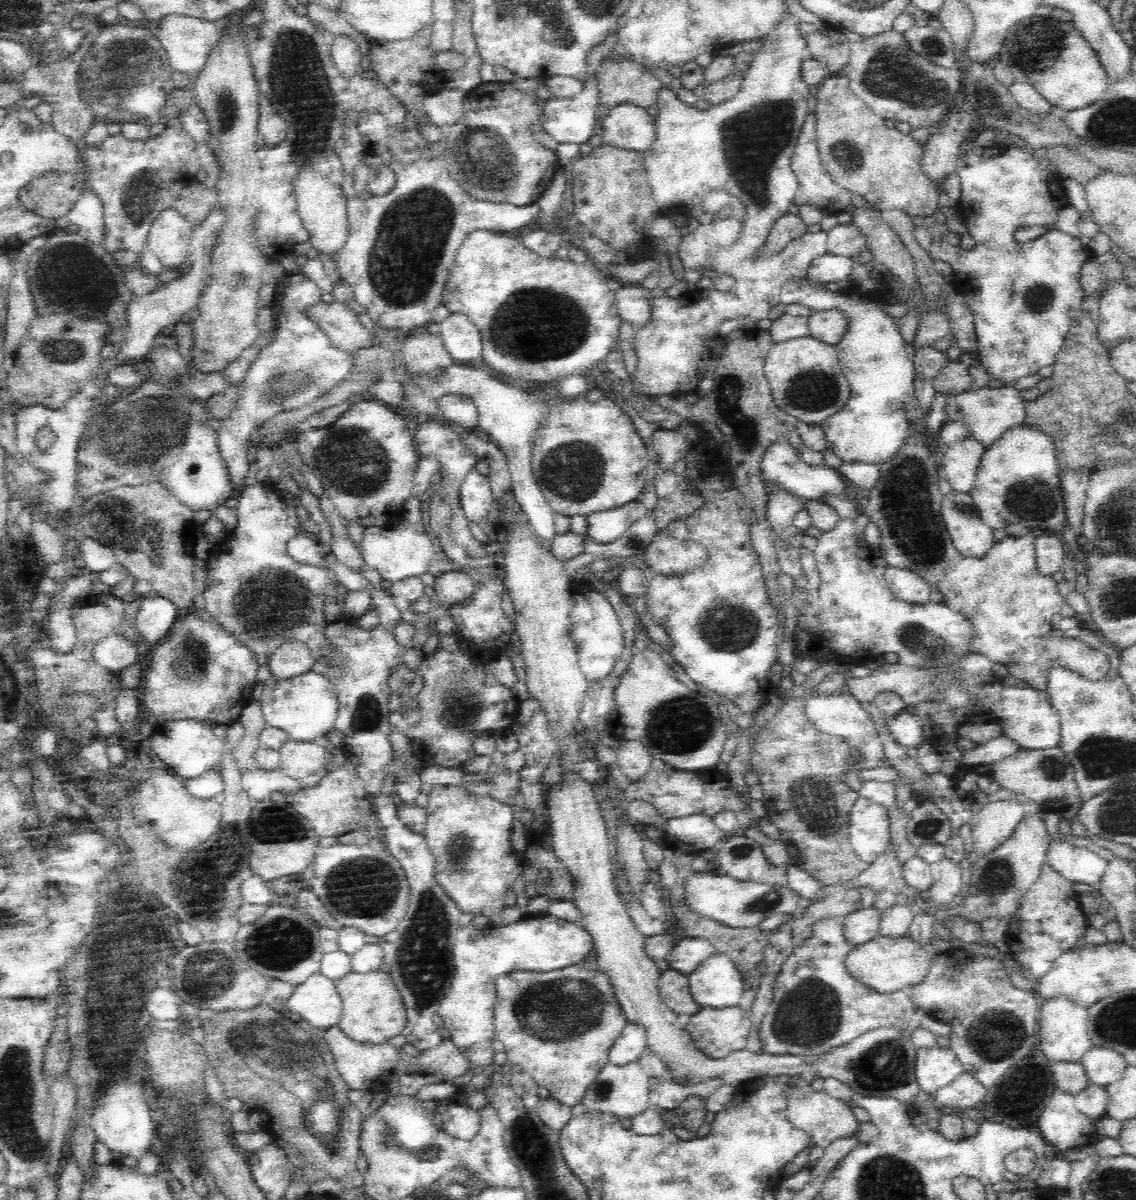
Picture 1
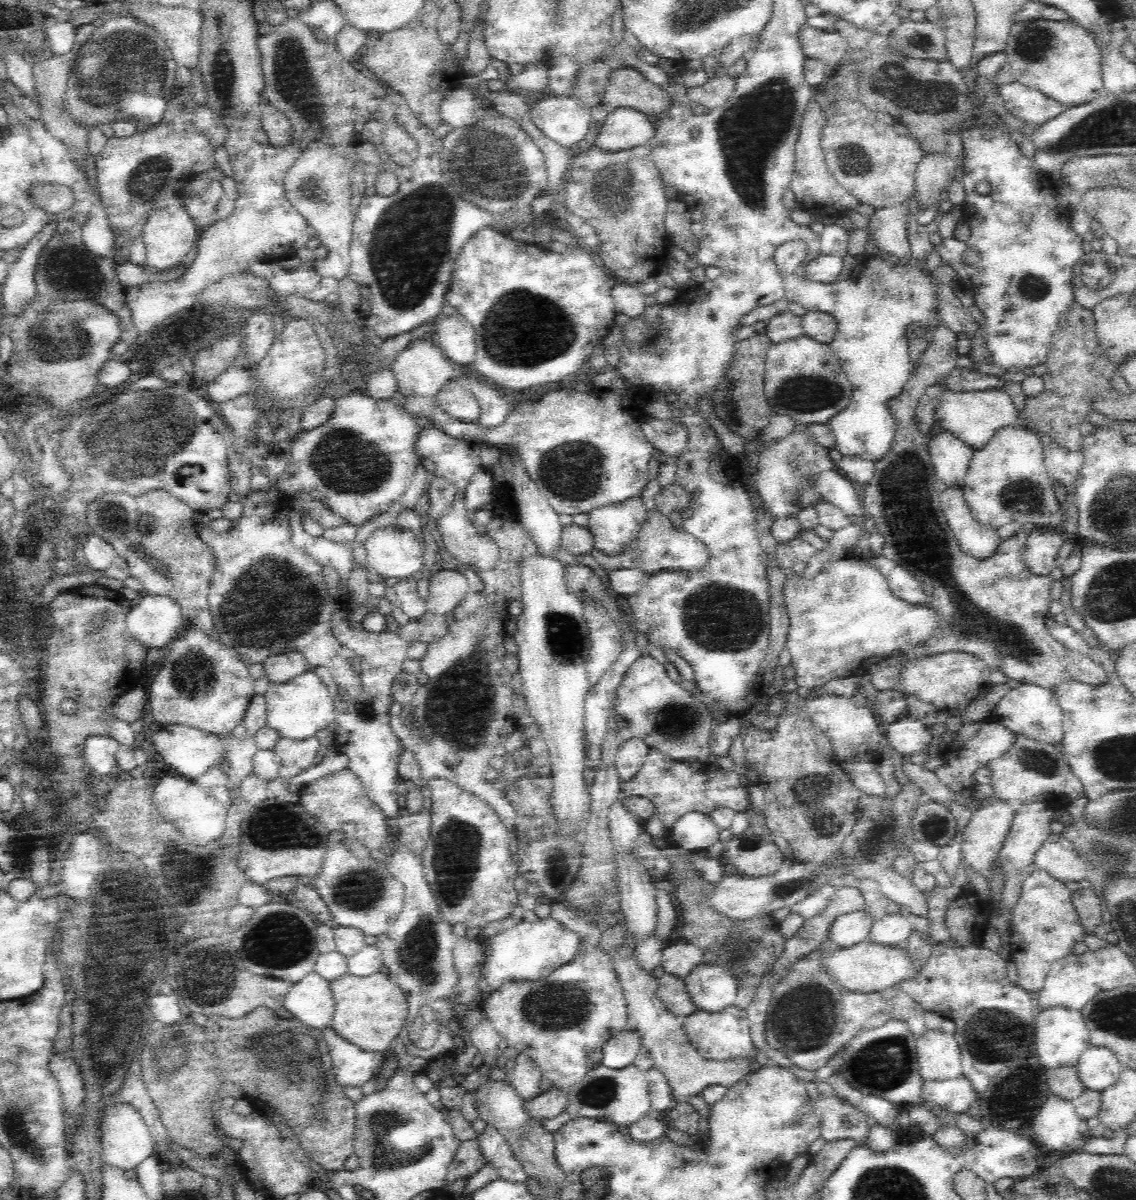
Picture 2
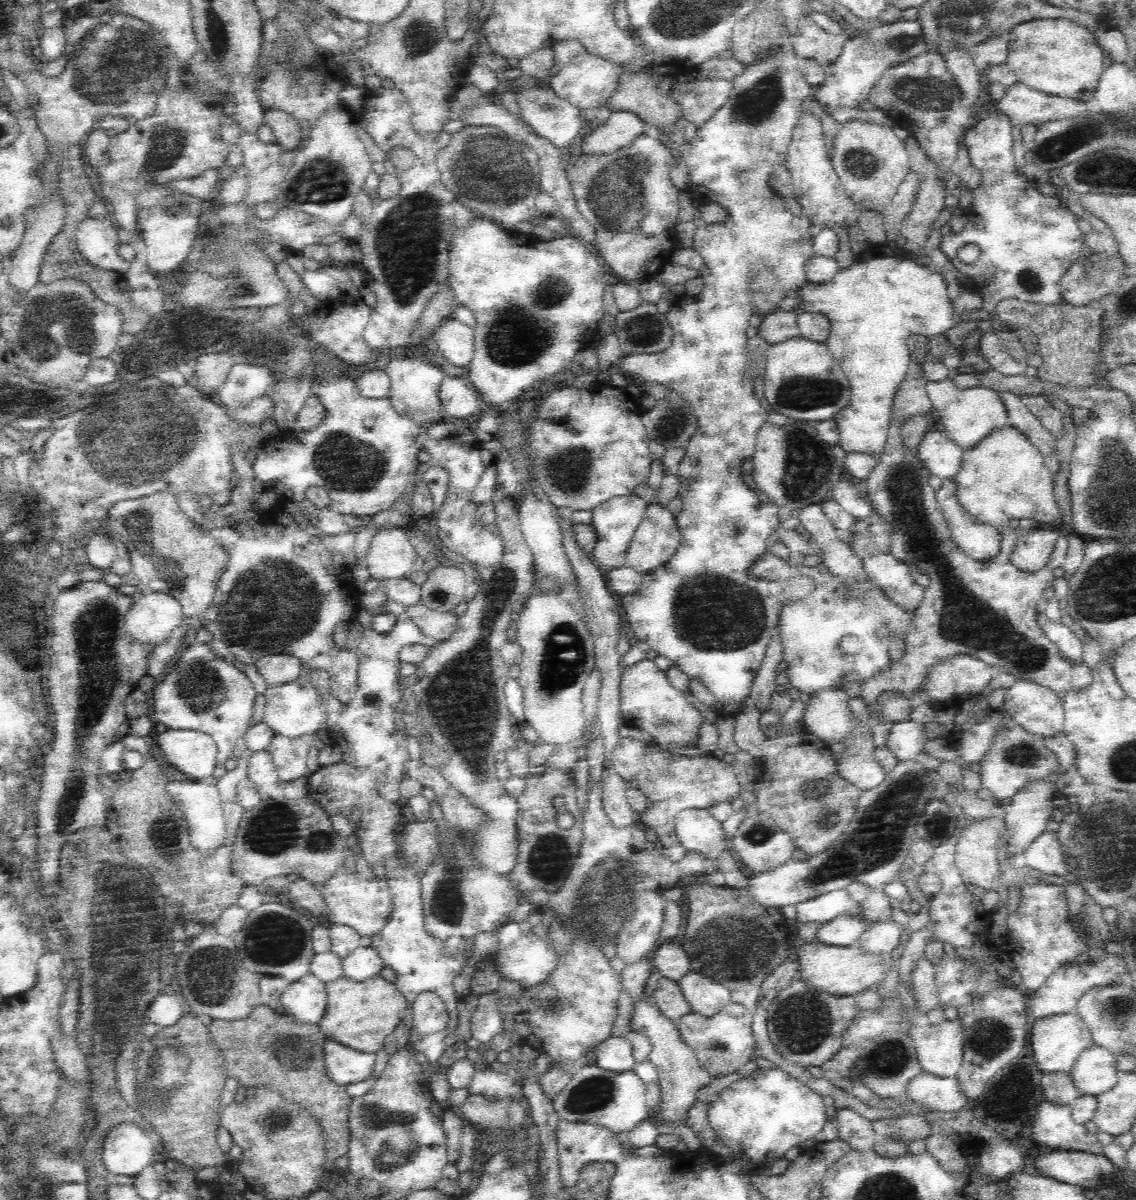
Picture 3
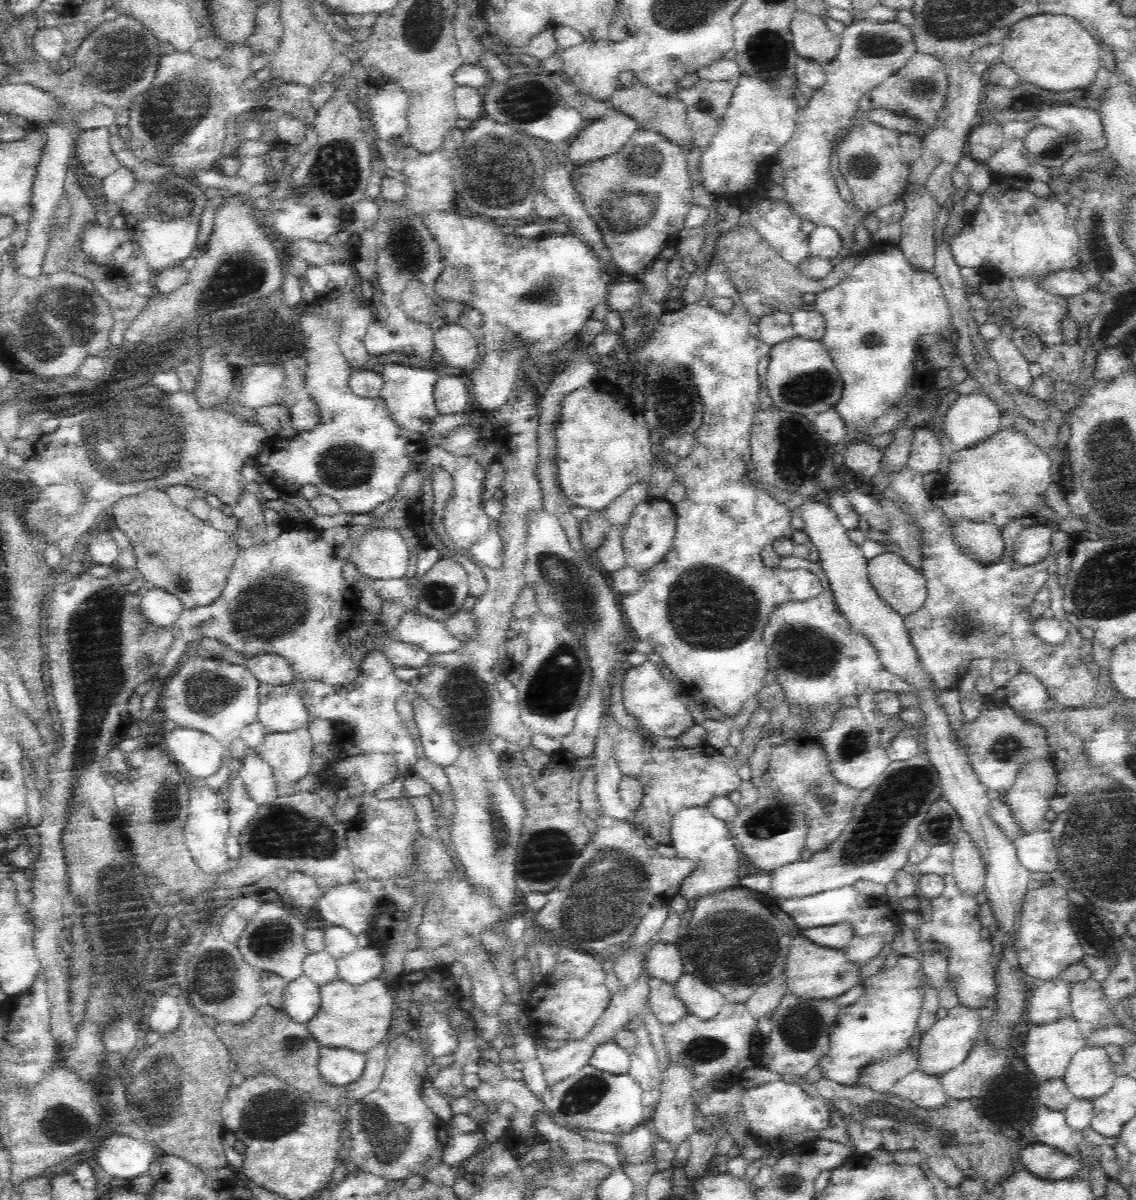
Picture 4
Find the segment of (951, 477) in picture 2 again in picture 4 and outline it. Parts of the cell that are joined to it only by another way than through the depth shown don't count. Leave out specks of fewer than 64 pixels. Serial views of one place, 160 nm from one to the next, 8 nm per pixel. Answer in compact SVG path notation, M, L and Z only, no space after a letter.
M914 427L912 446L906 467L918 474L938 471L942 458L948 457L946 444L936 434L924 427Z

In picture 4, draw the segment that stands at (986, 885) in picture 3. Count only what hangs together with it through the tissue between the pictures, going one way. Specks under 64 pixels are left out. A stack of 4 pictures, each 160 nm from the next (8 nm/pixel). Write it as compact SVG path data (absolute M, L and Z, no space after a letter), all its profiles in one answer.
M961 832L953 841L952 866L956 886L963 896L975 898L984 891L986 863L966 832Z

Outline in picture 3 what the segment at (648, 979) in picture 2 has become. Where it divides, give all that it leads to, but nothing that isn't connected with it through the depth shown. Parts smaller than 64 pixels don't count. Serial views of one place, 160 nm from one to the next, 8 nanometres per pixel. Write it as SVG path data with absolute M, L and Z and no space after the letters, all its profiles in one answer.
M645 994L639 996L629 1025L631 1030L642 1030L652 1044L648 1060L656 1067L660 1085L660 1102L654 1113L655 1119L668 1125L686 1125L687 1114L697 1099L696 1092L709 1085L714 1076L706 1072L695 1052L680 1038L676 1023L662 1015Z

